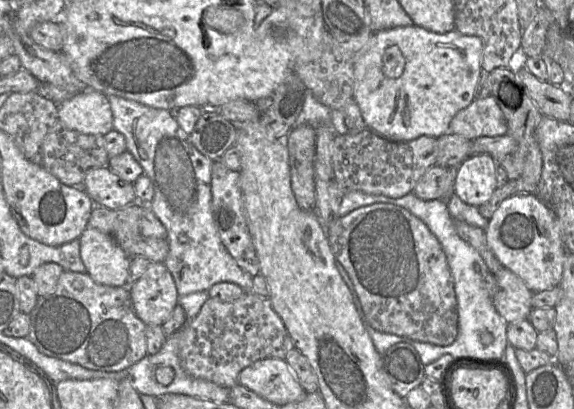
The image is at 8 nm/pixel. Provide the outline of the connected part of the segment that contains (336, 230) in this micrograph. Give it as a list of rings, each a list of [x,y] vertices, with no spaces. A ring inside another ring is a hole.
[[[374,203],[334,218],[326,233],[374,329],[438,346],[455,341],[458,312],[453,277],[439,240],[421,219],[395,204]]]

